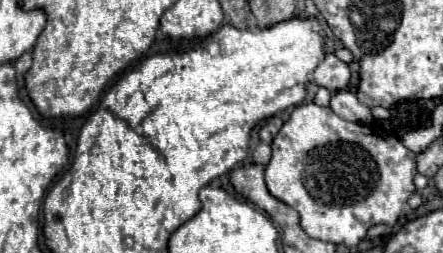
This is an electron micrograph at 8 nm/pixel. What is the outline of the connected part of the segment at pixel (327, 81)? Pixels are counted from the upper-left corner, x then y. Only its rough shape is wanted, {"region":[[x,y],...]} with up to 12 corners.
{"region":[[327,53],[315,69],[315,83],[331,93],[345,89],[349,67]]}

